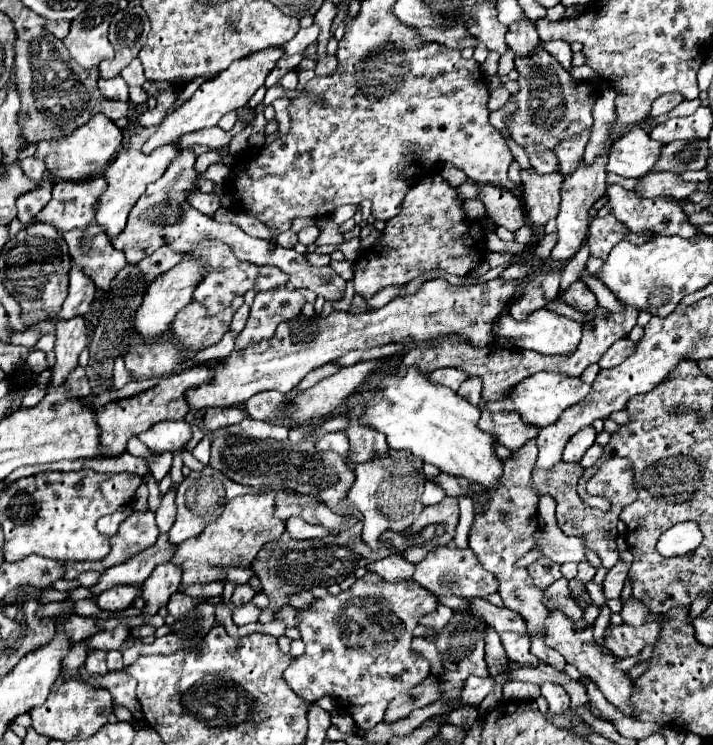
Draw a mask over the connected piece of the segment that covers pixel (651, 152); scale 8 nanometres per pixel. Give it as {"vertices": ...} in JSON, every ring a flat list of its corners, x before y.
{"vertices":[[634,125,610,149,606,171,618,173,622,177,644,177,658,161,660,151,662,143,650,139,648,133]]}

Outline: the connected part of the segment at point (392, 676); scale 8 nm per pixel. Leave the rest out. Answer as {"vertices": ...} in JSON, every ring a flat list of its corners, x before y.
{"vertices":[[376,573,356,579,348,591,314,599,308,609,298,611,298,631,306,651,284,671,288,687,310,703,330,695,348,709,358,729,372,729,396,695,410,691,430,675,430,661,412,653,410,643,420,617,436,605,438,599,424,587,412,581,390,583]]}

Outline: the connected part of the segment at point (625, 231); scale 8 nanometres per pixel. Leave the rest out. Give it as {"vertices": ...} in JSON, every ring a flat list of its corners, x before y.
{"vertices":[[606,215,606,217,596,217,590,223,590,233,588,233,588,247,590,247,590,255,606,261,606,255,612,251,612,247,622,241,622,239,630,239,630,241,646,241,644,235,636,235,632,233,624,223,618,223,618,219,614,219,614,215]]}

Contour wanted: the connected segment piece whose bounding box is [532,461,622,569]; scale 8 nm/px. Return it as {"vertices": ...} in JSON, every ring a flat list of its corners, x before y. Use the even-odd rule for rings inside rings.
{"vertices":[[556,463,550,471,538,471,534,469,532,473,532,487,538,491,538,495,550,495,556,501,556,517,558,517,558,527,564,531,564,535,574,535,580,537,582,541,586,541,586,545,590,549,594,549,602,561,604,569,612,569,614,563,618,561,618,547,616,547,616,523,618,523,618,515,622,505,612,505,612,509,608,513,600,511,600,509,592,509,588,507,576,493,576,483,582,475,582,467,578,463]]}

